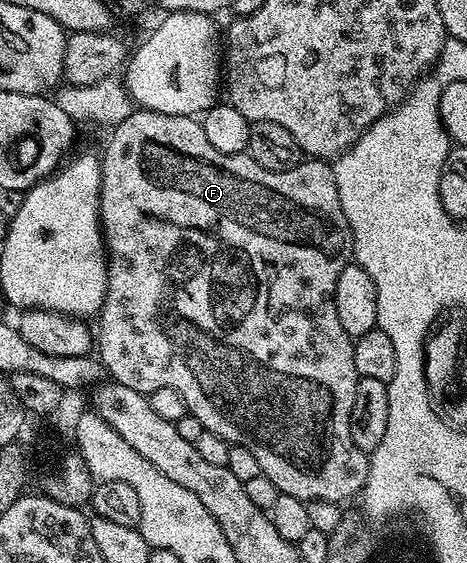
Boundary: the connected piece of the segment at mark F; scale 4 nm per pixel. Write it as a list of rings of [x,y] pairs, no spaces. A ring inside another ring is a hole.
[[[136,108],[133,109],[132,114],[126,117],[126,120],[122,120],[117,126],[111,127],[109,134],[112,135],[108,138],[108,147],[105,148],[104,154],[102,153],[100,158],[100,171],[102,172],[100,229],[104,232],[104,245],[108,259],[108,288],[104,297],[104,307],[98,315],[98,323],[100,322],[98,357],[101,364],[104,365],[107,377],[126,388],[134,388],[134,392],[139,394],[149,394],[154,392],[154,388],[175,388],[182,395],[182,400],[186,400],[188,412],[198,420],[202,420],[206,430],[214,432],[214,436],[222,436],[222,440],[226,440],[233,446],[250,448],[250,453],[258,460],[260,473],[266,476],[266,480],[270,480],[270,484],[274,484],[274,488],[278,488],[286,496],[298,496],[298,500],[306,503],[326,500],[341,504],[347,503],[347,498],[352,498],[355,494],[357,497],[366,484],[369,459],[369,455],[363,454],[354,444],[354,436],[350,436],[350,408],[354,408],[354,388],[358,388],[361,376],[354,368],[354,348],[352,347],[354,339],[348,335],[346,328],[342,328],[342,323],[338,320],[338,308],[334,304],[334,292],[338,284],[338,276],[342,276],[342,268],[350,265],[352,258],[352,233],[346,220],[346,212],[342,212],[342,200],[338,200],[338,184],[334,184],[334,172],[331,165],[324,160],[302,160],[297,166],[286,172],[270,172],[266,168],[262,168],[262,164],[258,164],[247,152],[242,154],[218,152],[218,148],[214,148],[214,144],[210,144],[210,140],[206,140],[203,125],[195,117],[186,114],[163,114],[162,112]]]

